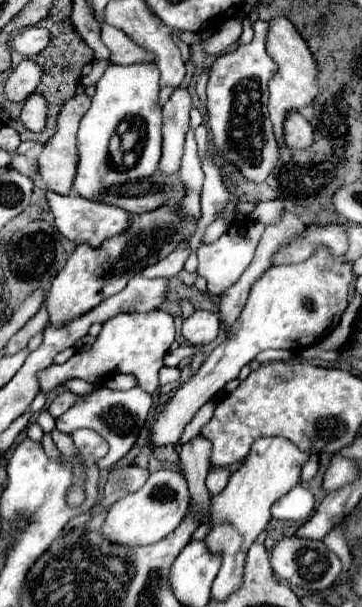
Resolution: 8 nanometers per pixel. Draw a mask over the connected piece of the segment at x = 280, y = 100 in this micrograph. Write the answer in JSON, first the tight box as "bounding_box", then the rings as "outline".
{"bounding_box":[267,18,319,146],"outline":[[[287,18],[271,20],[271,28],[269,28],[269,36],[267,36],[267,52],[271,54],[271,58],[275,58],[275,62],[279,66],[277,74],[269,80],[269,92],[271,92],[269,112],[271,112],[277,146],[283,146],[283,122],[285,122],[287,114],[291,110],[305,108],[319,94],[319,88],[317,88],[319,68],[317,68],[317,62],[307,46],[307,42],[301,38],[301,34],[295,30],[295,26]]]}

